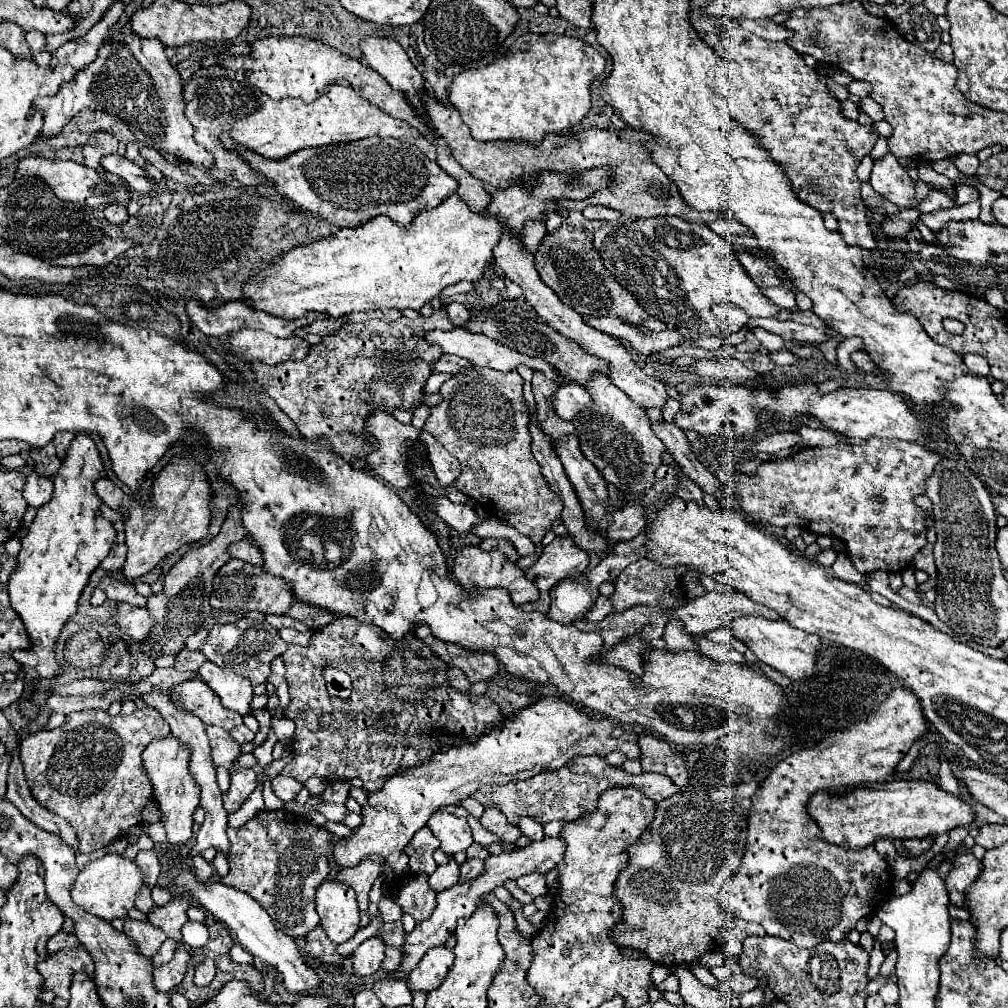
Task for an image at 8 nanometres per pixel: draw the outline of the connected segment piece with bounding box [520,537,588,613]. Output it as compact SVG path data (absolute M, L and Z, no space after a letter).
M556 537L550 545L544 547L540 559L526 571L526 579L532 581L540 589L540 599L533 603L521 605L523 611L540 611L547 613L547 604L550 605L550 589L566 579L584 573L588 567L588 555L580 547L574 545L570 537Z

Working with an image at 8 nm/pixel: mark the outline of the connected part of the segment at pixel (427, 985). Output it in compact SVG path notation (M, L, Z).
M444 945L428 949L422 961L416 965L416 969L408 975L408 987L412 991L436 989L452 969L452 963L454 963L454 953Z

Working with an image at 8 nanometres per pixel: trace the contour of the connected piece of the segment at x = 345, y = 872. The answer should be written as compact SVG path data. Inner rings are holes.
M366 857L356 867L346 867L336 875L338 881L352 885L352 889L356 891L358 907L360 907L362 915L368 913L368 891L370 891L372 883L376 881L376 877L382 873L382 867L384 867L382 857Z

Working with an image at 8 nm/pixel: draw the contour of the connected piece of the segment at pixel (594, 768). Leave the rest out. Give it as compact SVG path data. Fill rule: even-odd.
M588 755L588 757L574 757L562 769L548 771L548 773L538 773L536 777L532 777L528 781L516 781L516 783L504 785L504 787L488 785L488 787L480 789L480 793L476 793L474 799L480 801L484 807L500 809L506 815L508 823L512 823L512 825L518 825L520 817L524 817L524 815L536 817L536 821L540 821L544 825L544 823L548 823L552 819L574 821L574 819L582 817L586 811L592 813L596 809L596 805L598 805L600 793L604 789L612 787L612 785L638 787L640 791L646 793L646 797L650 797L656 803L660 803L660 801L664 801L664 799L668 799L668 797L672 797L676 793L682 793L682 787L674 785L664 775L658 775L658 773L628 775L620 767L610 767L602 757Z

